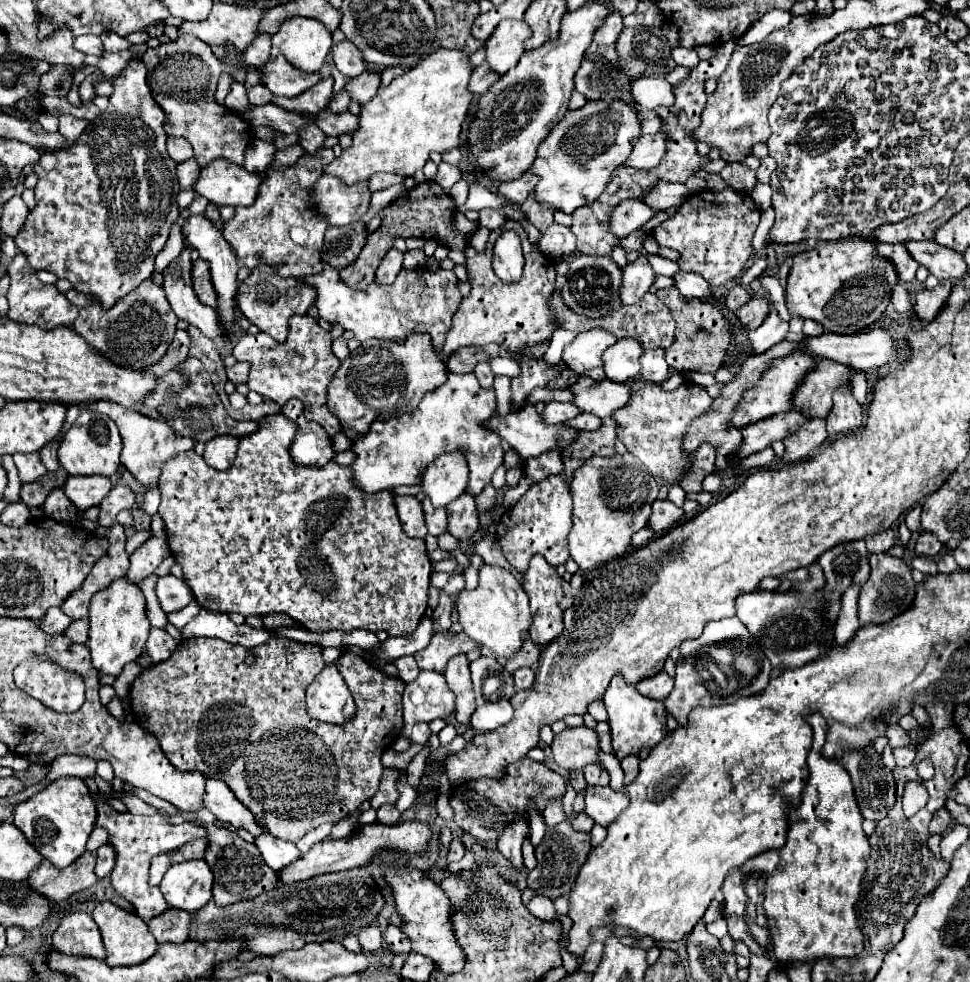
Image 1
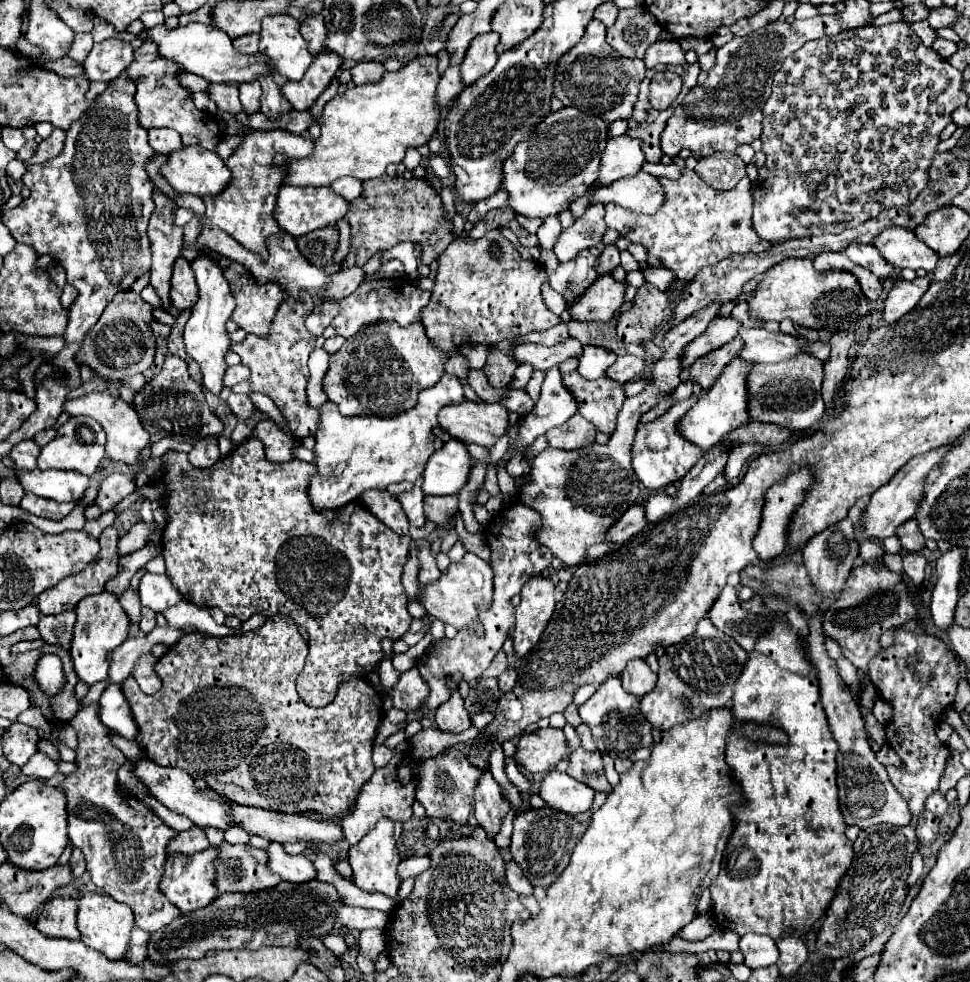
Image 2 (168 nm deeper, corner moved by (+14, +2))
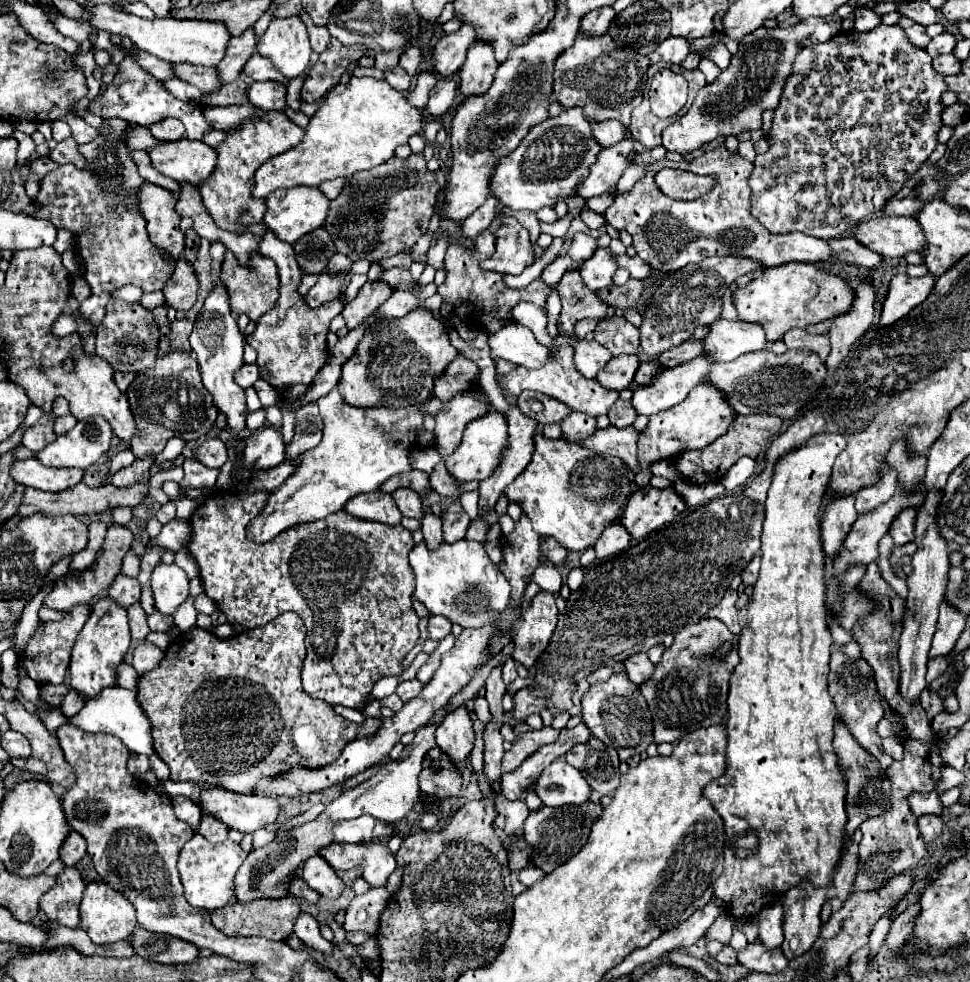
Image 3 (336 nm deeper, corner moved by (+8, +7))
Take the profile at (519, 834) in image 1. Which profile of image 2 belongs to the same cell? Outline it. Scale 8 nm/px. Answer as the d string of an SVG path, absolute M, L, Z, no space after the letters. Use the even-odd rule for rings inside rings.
M486 771L480 777L476 787L476 803L474 803L474 817L478 825L494 839L500 831L504 815L510 811L510 803L502 797L498 783L492 779L492 773Z

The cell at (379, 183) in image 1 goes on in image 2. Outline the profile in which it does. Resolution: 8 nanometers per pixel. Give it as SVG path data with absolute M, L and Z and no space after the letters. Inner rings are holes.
M342 177L340 181L334 181L334 183L332 183L332 191L338 193L338 195L342 195L344 199L352 201L352 199L360 197L360 193L362 193L362 183L360 183L360 179L356 179L356 177Z

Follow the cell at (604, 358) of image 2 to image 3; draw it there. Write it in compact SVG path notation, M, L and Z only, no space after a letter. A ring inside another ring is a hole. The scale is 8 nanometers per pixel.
M576 340L574 344L574 368L584 378L594 378L610 358L610 352L596 340Z

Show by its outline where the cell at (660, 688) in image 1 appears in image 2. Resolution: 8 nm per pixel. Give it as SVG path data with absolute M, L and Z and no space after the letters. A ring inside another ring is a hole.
M634 659L634 661L630 661L626 665L620 679L622 679L622 687L628 693L632 693L632 695L636 695L640 699L640 697L644 697L646 693L650 693L656 687L658 675L646 665L646 661L642 661L642 659L636 661Z

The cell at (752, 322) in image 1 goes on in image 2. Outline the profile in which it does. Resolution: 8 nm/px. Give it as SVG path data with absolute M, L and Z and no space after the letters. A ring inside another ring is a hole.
M718 315L718 317L714 317L710 321L708 329L684 349L682 367L690 367L700 355L706 355L708 351L718 349L720 345L732 341L740 327L742 327L742 323L736 317L732 317L732 315Z

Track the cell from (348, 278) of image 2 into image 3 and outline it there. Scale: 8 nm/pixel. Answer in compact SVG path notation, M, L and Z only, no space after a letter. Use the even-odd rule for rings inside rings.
M320 274L318 282L308 290L308 294L304 296L306 304L310 308L318 308L330 300L336 300L340 294L340 286L344 282L344 276L330 276L330 274Z

